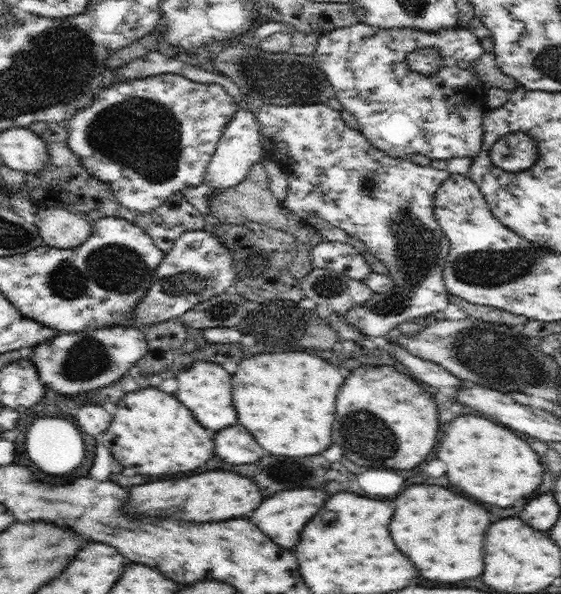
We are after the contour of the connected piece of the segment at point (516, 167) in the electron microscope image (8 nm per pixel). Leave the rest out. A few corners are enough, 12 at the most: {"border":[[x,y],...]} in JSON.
{"border":[[511,132],[500,167],[506,171],[530,169],[539,147],[532,135]]}

